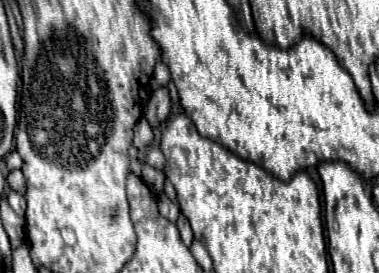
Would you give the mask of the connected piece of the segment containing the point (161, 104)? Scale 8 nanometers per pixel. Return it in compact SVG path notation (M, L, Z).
M160 86L158 90L152 92L148 104L146 104L146 112L144 112L144 118L156 126L158 122L164 122L170 114L170 106L172 106L172 100L170 100L170 92L166 86Z

